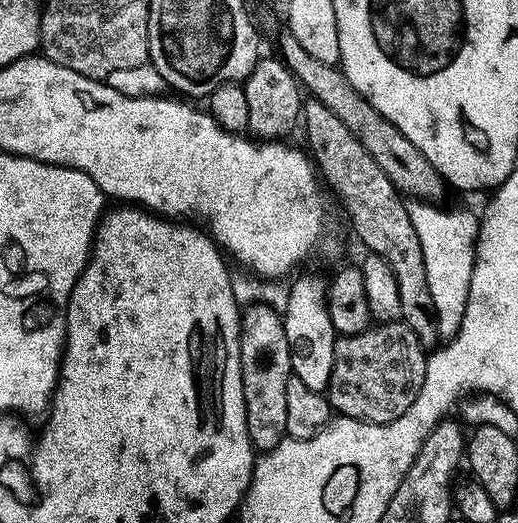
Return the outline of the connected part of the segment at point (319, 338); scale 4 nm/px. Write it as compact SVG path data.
M306 275L291 284L288 305L284 310L292 374L309 390L321 394L325 394L330 387L336 340L334 324L328 313L327 290L324 279Z

